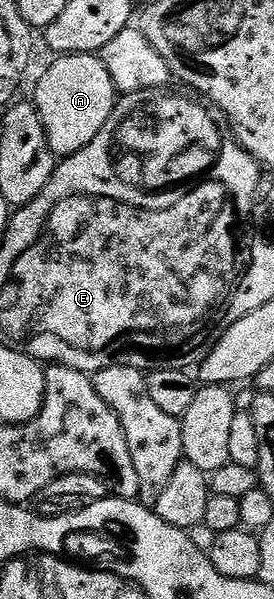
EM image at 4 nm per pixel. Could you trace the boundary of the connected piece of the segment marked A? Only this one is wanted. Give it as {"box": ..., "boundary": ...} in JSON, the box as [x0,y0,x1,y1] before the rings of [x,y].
{"box":[32,54,116,156],"boundary":[[[97,54],[64,55],[42,75],[32,102],[44,121],[48,145],[55,156],[74,155],[104,129],[116,102],[116,92],[108,69]]]}

